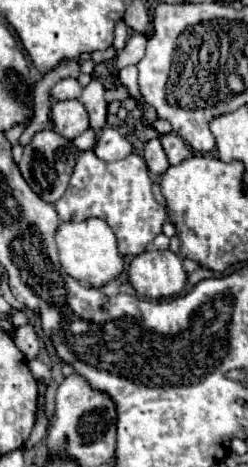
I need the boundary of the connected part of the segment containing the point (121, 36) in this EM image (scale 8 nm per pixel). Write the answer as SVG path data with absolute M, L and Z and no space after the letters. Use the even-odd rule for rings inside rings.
M120 20L120 22L116 24L116 30L114 30L114 42L112 42L112 46L114 46L116 50L122 50L124 44L126 44L126 38L128 38L128 26Z

